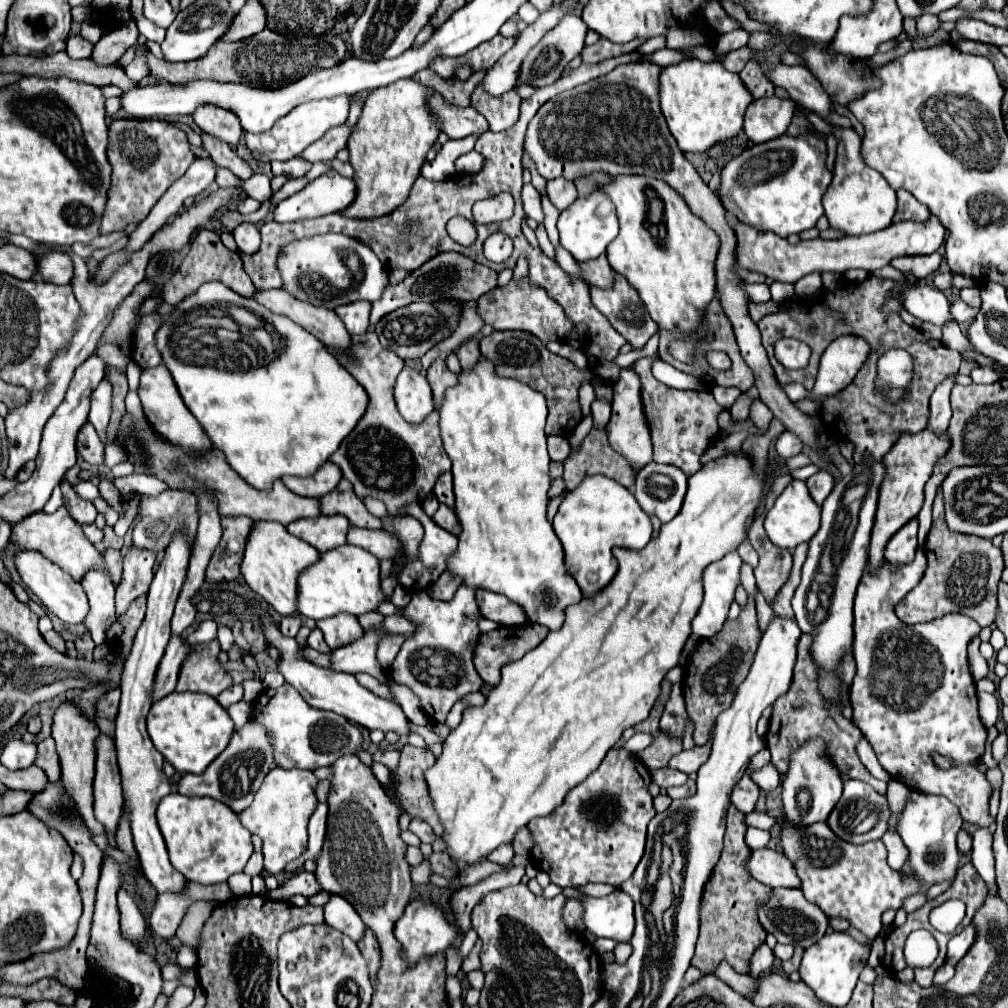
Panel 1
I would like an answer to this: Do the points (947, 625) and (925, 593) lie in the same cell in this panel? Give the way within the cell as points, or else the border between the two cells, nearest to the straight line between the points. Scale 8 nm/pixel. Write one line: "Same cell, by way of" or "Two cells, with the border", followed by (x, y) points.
Two cells, with the border (913, 624), (929, 622), (949, 613), (962, 613), (974, 620)

